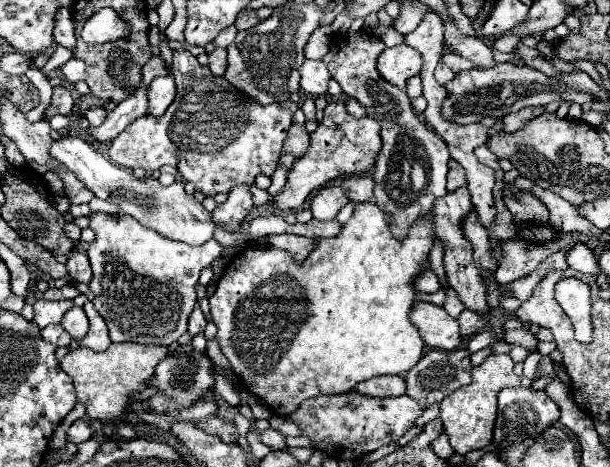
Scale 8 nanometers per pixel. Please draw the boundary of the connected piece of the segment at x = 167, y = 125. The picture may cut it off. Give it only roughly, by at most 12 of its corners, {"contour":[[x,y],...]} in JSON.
{"contour":[[174,50],[178,92],[111,143],[204,196],[272,176],[298,104],[258,106]]}

